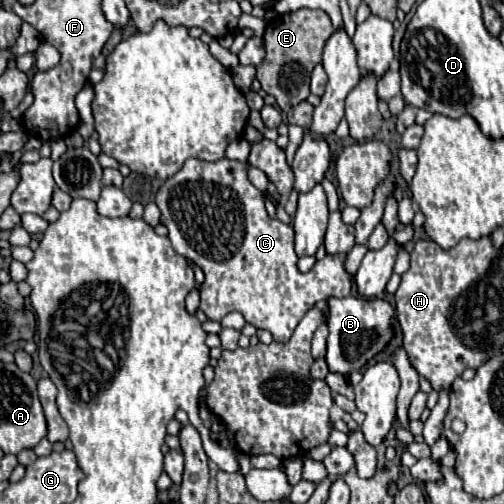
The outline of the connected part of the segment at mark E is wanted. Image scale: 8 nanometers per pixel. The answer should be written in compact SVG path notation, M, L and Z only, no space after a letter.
M300 8L296 12L276 16L268 22L264 32L264 46L266 58L262 64L256 66L256 80L262 84L266 94L276 98L276 104L288 112L292 106L300 104L310 94L310 74L312 68L322 62L324 42L332 36L332 24L324 10L310 10Z

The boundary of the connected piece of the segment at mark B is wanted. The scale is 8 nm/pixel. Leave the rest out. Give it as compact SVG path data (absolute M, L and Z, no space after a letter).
M356 296L348 298L328 298L330 314L328 319L329 334L327 338L326 360L332 372L340 372L344 376L364 370L366 362L374 358L392 338L392 316L394 308L386 300L364 300Z

